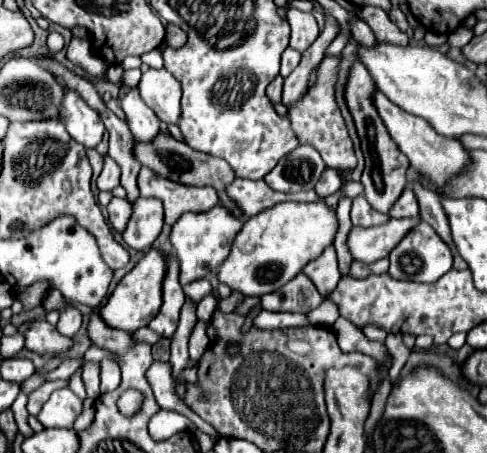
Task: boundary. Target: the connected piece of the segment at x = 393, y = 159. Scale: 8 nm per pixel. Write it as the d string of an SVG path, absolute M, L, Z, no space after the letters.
M354 62L354 66L350 68L350 74L348 74L348 82L344 86L344 98L346 98L348 110L354 118L356 132L358 132L362 152L364 152L364 158L366 158L366 168L364 168L364 174L362 174L364 194L356 196L354 204L352 204L352 224L362 226L362 228L378 226L378 224L384 224L388 220L386 214L390 212L392 204L400 198L402 190L408 184L408 168L410 168L408 158L400 152L396 142L390 138L384 122L380 120L380 116L378 116L378 112L372 104L372 90L374 88L376 88L374 80L368 76L366 66L360 64L360 62Z

